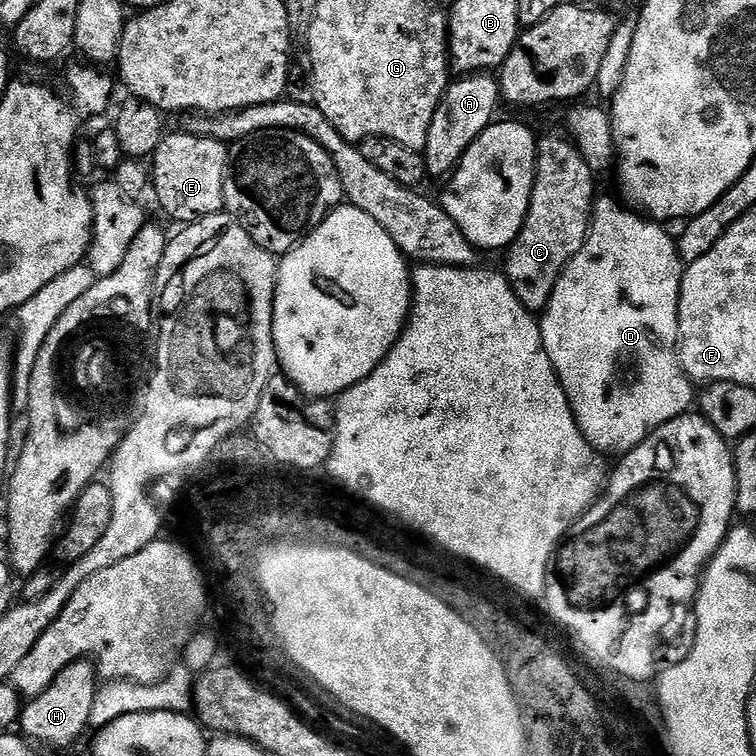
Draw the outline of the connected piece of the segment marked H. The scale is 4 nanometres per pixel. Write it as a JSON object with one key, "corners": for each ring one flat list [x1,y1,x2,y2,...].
{"corners":[[89,659,75,660,58,674,58,678,54,678,54,682,50,682,45,692,31,697,21,707,19,731,37,745,40,743,49,744,52,748,70,747,83,732,89,731,90,710,94,707,97,687,98,673,95,663]]}

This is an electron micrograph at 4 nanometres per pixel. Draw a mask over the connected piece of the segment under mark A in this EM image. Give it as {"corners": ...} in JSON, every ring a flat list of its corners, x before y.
{"corners":[[464,74,456,79,449,83,440,99,434,122,430,122,430,134,426,134,426,146,422,155,429,177,451,177,466,150,470,150,475,140,497,119,496,107,501,107,502,104,500,81,495,75]]}

